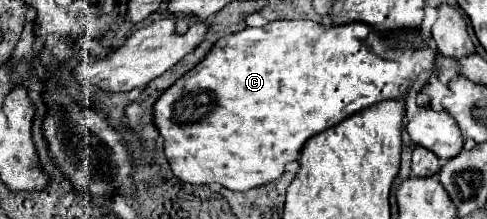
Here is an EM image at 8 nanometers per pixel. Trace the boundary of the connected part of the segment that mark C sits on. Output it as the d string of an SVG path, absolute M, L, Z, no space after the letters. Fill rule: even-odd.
M271 21L263 27L245 27L243 31L235 33L235 35L227 35L227 37L221 37L213 47L211 51L207 53L207 57L195 65L195 69L187 71L181 81L175 81L175 85L167 87L163 91L163 95L159 97L159 101L153 105L153 121L155 121L155 127L159 131L159 135L163 137L163 147L165 147L165 157L175 173L175 177L179 177L181 181L185 183L203 183L203 185L211 185L211 183L219 183L221 187L225 189L231 189L231 191L247 191L247 189L253 189L253 187L259 187L259 185L265 185L269 181L275 181L277 177L283 175L285 171L285 165L289 161L297 161L299 159L299 151L301 147L305 145L305 141L333 125L337 125L339 121L343 121L345 117L357 113L359 109L363 107L369 107L369 105L375 105L375 103L381 103L385 99L399 99L399 95L405 99L407 103L407 131L411 135L411 139L433 151L439 159L443 161L449 161L453 159L455 155L461 153L463 149L463 135L455 123L455 119L447 113L447 111L433 111L431 107L417 107L415 103L415 97L417 97L417 91L429 83L429 77L433 73L433 67L435 67L435 51L427 47L427 39L421 37L419 29L415 31L401 31L401 33L391 33L391 35L379 35L377 31L373 31L369 25L363 25L363 23L349 23L349 25L339 25L339 27L325 27L325 25L319 25L319 23L313 23L313 21ZM415 65L421 65L421 73L419 77L415 77Z

